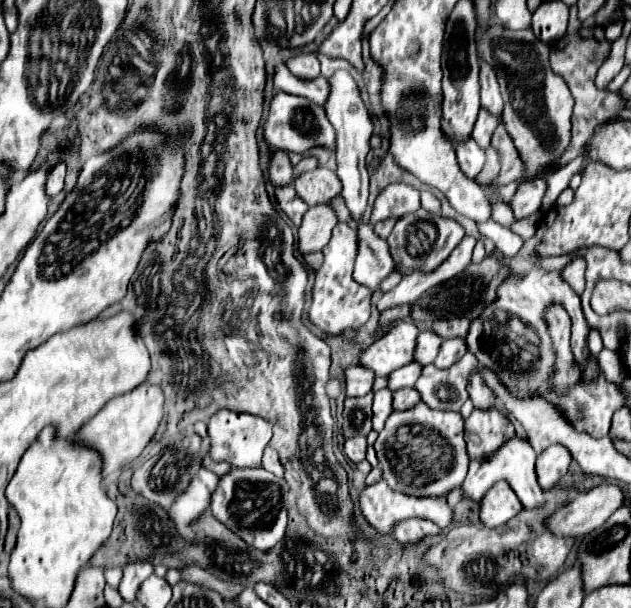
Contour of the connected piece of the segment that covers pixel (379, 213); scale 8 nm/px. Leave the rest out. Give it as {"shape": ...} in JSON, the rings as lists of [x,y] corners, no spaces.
{"shape":[[[388,185],[374,203],[372,209],[372,217],[370,217],[370,225],[374,227],[378,221],[384,221],[388,217],[402,217],[406,213],[414,213],[420,209],[420,191],[410,187],[410,185]]]}

